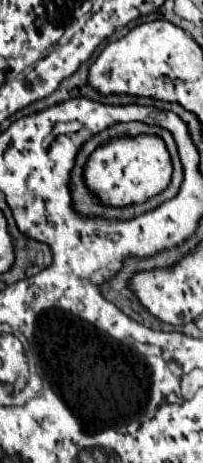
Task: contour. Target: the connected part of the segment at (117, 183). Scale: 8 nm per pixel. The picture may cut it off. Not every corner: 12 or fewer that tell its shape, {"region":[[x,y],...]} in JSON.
{"region":[[159,136],[109,138],[83,182],[101,206],[143,204],[173,174]]}

